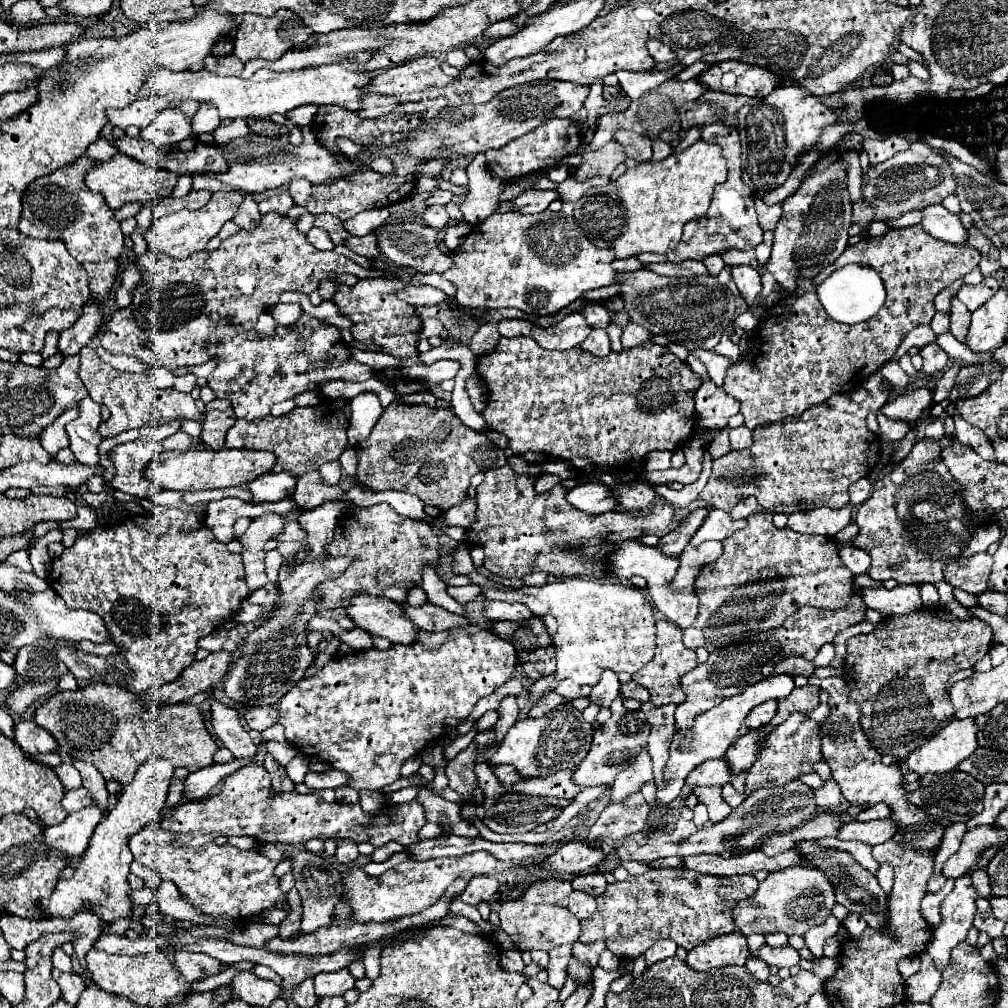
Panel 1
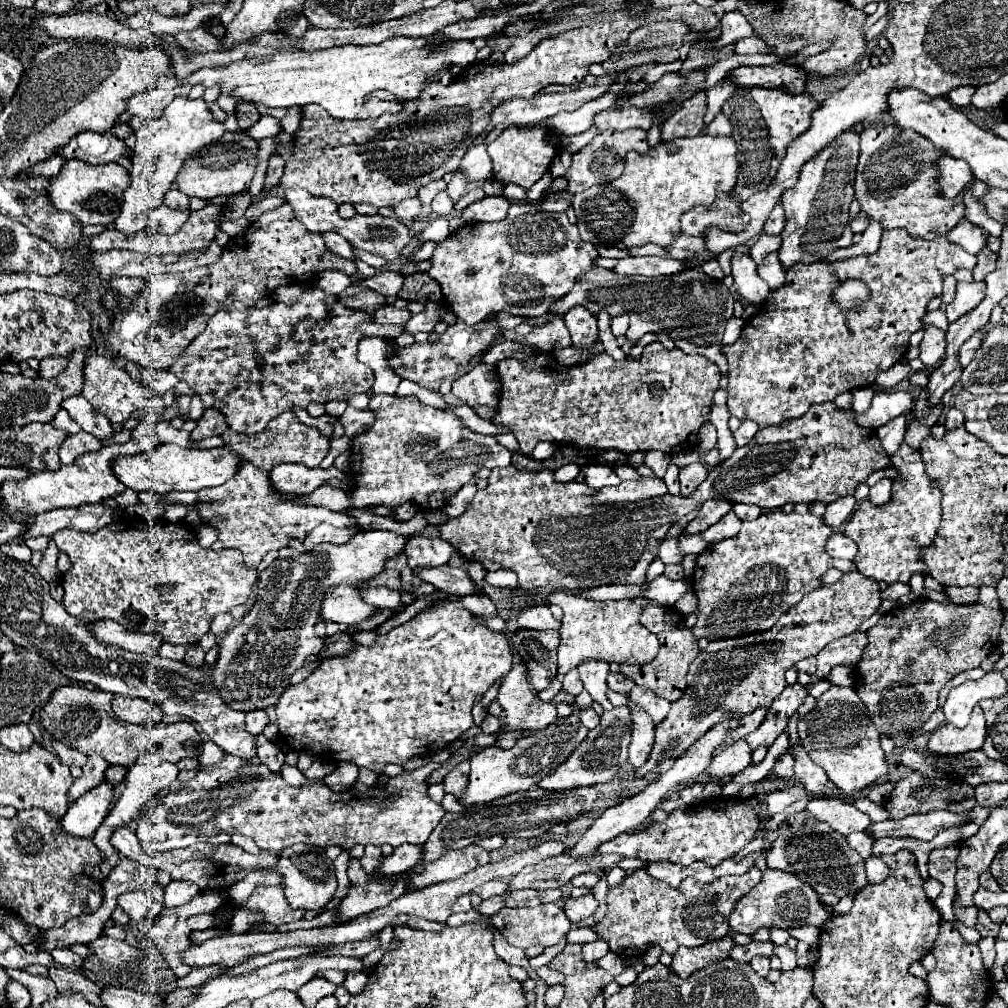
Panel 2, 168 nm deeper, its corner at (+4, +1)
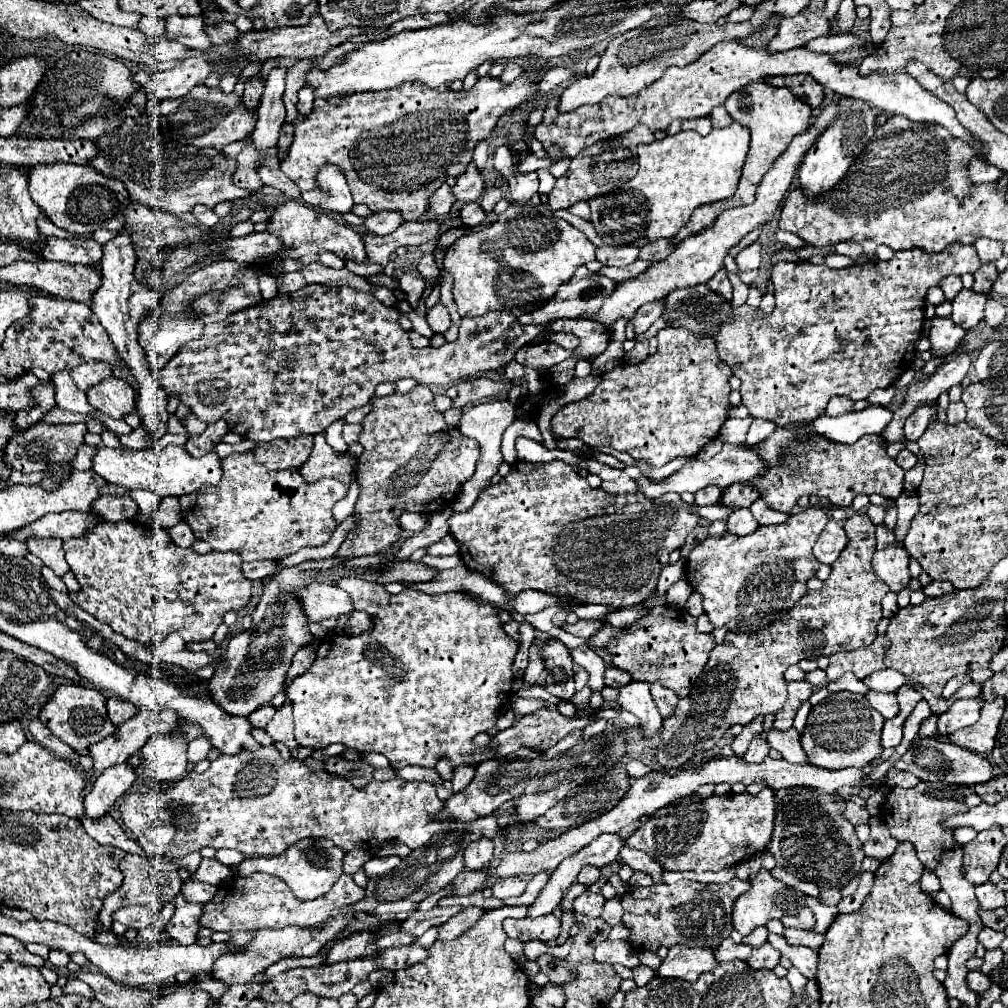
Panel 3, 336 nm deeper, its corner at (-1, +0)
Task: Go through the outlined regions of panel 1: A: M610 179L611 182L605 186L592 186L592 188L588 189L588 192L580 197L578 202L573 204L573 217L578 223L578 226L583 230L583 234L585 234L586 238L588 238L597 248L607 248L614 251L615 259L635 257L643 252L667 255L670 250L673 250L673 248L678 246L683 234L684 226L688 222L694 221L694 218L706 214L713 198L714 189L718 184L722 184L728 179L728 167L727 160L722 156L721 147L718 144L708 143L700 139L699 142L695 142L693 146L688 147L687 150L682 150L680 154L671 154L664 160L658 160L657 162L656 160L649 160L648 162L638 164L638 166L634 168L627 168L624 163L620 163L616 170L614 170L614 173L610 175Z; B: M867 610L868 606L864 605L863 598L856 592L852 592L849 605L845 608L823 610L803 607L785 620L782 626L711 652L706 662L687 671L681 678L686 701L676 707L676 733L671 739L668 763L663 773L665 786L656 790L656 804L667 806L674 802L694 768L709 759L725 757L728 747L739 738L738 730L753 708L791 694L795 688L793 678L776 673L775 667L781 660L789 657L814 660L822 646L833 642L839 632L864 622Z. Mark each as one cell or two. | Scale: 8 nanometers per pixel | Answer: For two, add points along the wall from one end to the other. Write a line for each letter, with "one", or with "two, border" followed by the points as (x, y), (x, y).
A: one
B: two, border (775, 671), (739, 693), (721, 699), (700, 713), (689, 729), (676, 732)

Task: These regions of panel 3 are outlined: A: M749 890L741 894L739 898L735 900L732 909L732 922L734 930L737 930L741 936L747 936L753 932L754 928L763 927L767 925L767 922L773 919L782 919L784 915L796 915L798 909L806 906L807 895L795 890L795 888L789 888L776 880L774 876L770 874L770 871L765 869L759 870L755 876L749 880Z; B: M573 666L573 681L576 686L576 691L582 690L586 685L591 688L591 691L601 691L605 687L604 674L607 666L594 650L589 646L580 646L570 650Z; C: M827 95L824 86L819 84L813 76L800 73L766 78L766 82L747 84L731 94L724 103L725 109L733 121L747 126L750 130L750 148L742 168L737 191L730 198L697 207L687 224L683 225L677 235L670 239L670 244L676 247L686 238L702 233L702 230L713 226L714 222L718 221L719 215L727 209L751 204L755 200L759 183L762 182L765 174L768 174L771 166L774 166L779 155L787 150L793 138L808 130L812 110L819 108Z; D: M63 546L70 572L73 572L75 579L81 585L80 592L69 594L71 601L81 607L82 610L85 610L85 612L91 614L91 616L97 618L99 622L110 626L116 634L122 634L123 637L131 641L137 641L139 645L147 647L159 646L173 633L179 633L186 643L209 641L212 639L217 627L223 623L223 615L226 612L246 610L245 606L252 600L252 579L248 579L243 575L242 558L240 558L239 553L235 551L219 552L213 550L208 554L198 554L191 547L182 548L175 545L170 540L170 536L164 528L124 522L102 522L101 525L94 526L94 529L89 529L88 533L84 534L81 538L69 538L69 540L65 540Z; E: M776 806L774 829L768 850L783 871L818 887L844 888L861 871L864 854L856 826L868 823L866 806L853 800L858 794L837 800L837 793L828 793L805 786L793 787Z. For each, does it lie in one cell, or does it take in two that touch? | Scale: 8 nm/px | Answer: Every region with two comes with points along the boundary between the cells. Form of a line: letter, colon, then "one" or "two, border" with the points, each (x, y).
A: one
B: two, border (574, 663), (580, 665), (587, 672), (588, 684)
C: two, border (766, 82), (790, 89), (812, 109)
D: one
E: two, border (850, 801), (845, 804), (843, 814), (855, 826)

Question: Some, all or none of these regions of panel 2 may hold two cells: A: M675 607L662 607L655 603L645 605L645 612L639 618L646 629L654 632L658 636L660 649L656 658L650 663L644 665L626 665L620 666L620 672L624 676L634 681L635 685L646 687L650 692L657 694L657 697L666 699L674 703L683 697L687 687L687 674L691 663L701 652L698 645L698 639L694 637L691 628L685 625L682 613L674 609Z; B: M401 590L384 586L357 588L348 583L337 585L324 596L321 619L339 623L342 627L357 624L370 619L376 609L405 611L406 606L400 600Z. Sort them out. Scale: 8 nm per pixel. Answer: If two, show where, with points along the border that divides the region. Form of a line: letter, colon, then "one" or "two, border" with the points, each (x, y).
A: one
B: two, border (359, 588), (358, 593), (361, 598), (377, 608)

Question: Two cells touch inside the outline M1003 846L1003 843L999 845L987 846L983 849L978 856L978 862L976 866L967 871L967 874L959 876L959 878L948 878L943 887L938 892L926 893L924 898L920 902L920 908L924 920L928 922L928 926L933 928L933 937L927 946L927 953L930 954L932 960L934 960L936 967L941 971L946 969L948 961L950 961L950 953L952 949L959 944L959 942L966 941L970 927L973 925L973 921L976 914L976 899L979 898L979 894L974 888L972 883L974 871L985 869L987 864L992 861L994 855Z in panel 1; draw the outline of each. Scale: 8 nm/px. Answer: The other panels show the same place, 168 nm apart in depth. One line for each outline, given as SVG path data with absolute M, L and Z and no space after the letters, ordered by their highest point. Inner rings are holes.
M999 843L999 845L991 845L983 849L978 856L976 866L973 866L972 869L967 871L967 874L955 879L956 884L954 884L954 890L952 890L952 892L946 896L945 900L943 900L944 902L941 906L942 920L940 925L933 929L933 937L929 942L929 946L927 946L927 953L930 954L936 967L941 971L946 969L948 961L950 961L950 953L952 953L952 949L959 944L959 942L966 941L970 927L973 925L977 910L975 902L976 899L979 898L979 894L972 883L973 873L974 871L985 869L987 864L992 861L992 858L994 858L994 855L997 854L998 850L1000 850L1002 846L1003 843Z
M948 878L938 892L935 892L934 894L926 893L920 902L920 908L922 915L924 916L924 920L926 920L929 924L928 926L933 929L940 925L942 920L941 906L944 902L943 900L945 900L946 896L954 890L954 884L956 884L955 879Z

